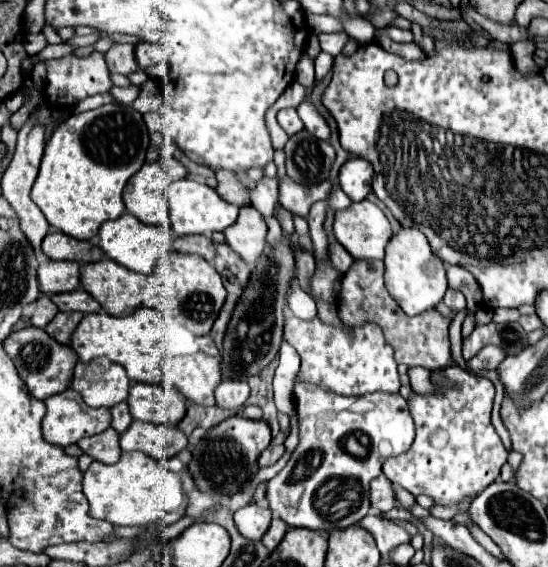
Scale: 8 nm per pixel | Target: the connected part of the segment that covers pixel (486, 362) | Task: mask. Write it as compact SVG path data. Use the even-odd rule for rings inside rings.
M485 345L485 349L481 349L481 353L477 353L477 357L469 359L467 365L469 365L469 369L497 369L503 359L505 359L505 353L501 353L501 349L497 349L497 345Z

